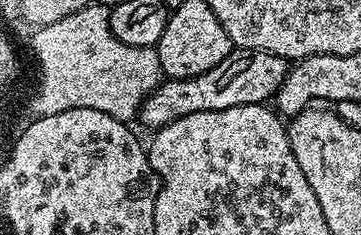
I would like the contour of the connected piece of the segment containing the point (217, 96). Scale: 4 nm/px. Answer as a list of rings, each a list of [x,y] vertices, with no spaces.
[[[235,48],[212,71],[188,79],[166,79],[157,85],[144,99],[140,110],[140,121],[150,131],[162,129],[168,123],[196,111],[224,111],[228,107],[261,105],[269,102],[284,83],[291,62],[285,57],[268,51]]]

